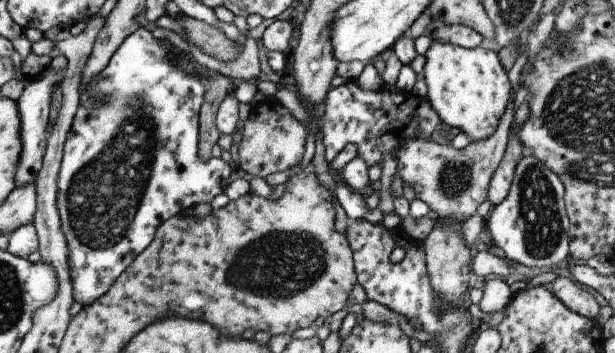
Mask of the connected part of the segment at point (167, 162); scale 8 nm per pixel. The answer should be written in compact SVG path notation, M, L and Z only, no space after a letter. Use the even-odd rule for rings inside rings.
M139 26L134 33L130 33L120 43L104 69L100 73L96 73L96 77L92 77L92 81L82 91L79 91L78 107L74 112L62 148L56 181L55 206L59 215L60 229L67 247L66 257L68 258L68 269L72 280L72 299L80 304L82 308L86 305L92 305L92 301L96 301L98 297L102 297L110 289L110 285L116 281L116 278L124 269L148 247L154 237L156 228L161 222L166 221L169 217L179 215L184 209L193 208L198 203L210 203L228 185L228 175L232 173L230 163L226 163L221 157L210 157L208 161L200 161L200 157L198 157L199 109L203 100L203 93L204 88L200 85L198 78L194 75L188 75L182 69L178 69L172 61L170 49L164 43L160 43L160 40L154 38L142 26ZM96 93L106 95L106 101L102 101L100 105L92 105L92 97Z

